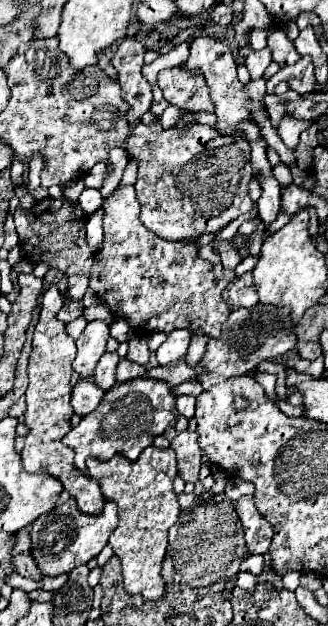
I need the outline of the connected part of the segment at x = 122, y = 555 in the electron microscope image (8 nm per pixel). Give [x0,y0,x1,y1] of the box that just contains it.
[87,446,179,600]

